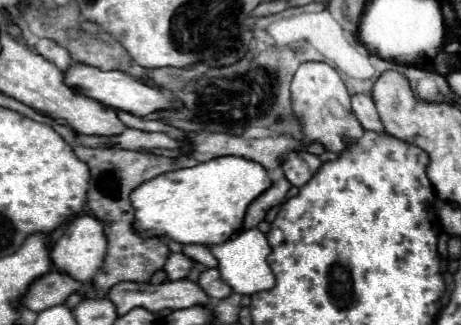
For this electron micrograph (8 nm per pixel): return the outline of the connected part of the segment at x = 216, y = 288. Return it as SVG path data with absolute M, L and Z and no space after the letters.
M206 269L202 275L200 275L200 281L198 285L208 293L208 297L212 299L226 299L232 289L230 285L226 285L222 279L220 279L220 273L218 269Z

